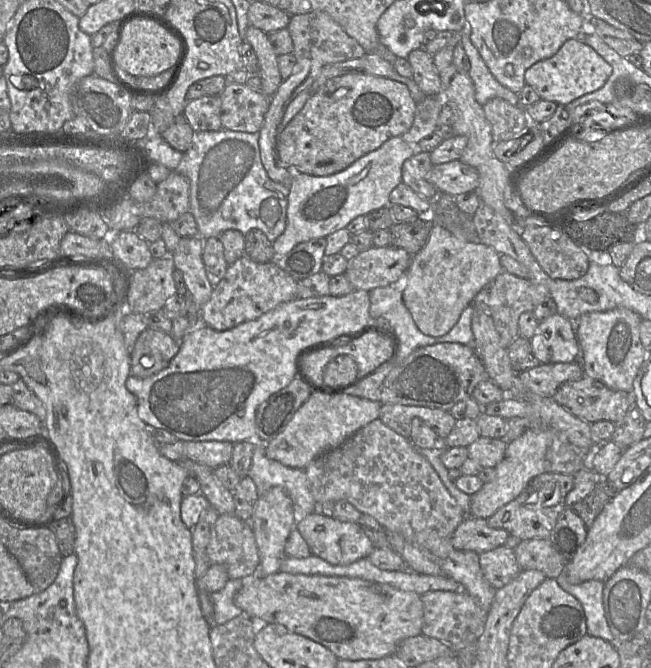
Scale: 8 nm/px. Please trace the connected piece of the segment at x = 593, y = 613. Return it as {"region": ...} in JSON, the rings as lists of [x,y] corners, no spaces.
{"region":[[[565,568],[557,578],[563,590],[573,595],[582,605],[586,618],[588,635],[611,642],[614,637],[610,631],[603,607],[603,589],[605,581],[588,580],[580,584],[570,584],[565,580]]]}

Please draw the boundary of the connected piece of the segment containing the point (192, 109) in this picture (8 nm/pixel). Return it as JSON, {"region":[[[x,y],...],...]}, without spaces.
{"region":[[[203,96],[187,101],[182,114],[194,132],[222,129],[219,96]]]}

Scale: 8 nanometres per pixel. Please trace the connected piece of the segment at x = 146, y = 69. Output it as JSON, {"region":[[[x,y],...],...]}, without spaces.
{"region":[[[136,19],[124,27],[114,58],[117,68],[135,76],[134,79],[153,80],[170,71],[178,54],[179,42],[165,28],[150,20]]]}

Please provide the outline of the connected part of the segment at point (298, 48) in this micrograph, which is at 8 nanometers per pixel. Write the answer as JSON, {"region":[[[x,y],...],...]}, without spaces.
{"region":[[[323,11],[290,16],[286,29],[292,39],[295,65],[291,75],[281,82],[275,94],[270,98],[269,107],[258,132],[258,143],[261,162],[268,177],[274,182],[289,186],[293,172],[281,162],[277,154],[277,137],[281,132],[280,123],[286,107],[299,93],[311,89],[324,66],[360,58],[366,52],[355,39],[350,37],[338,23]]]}

